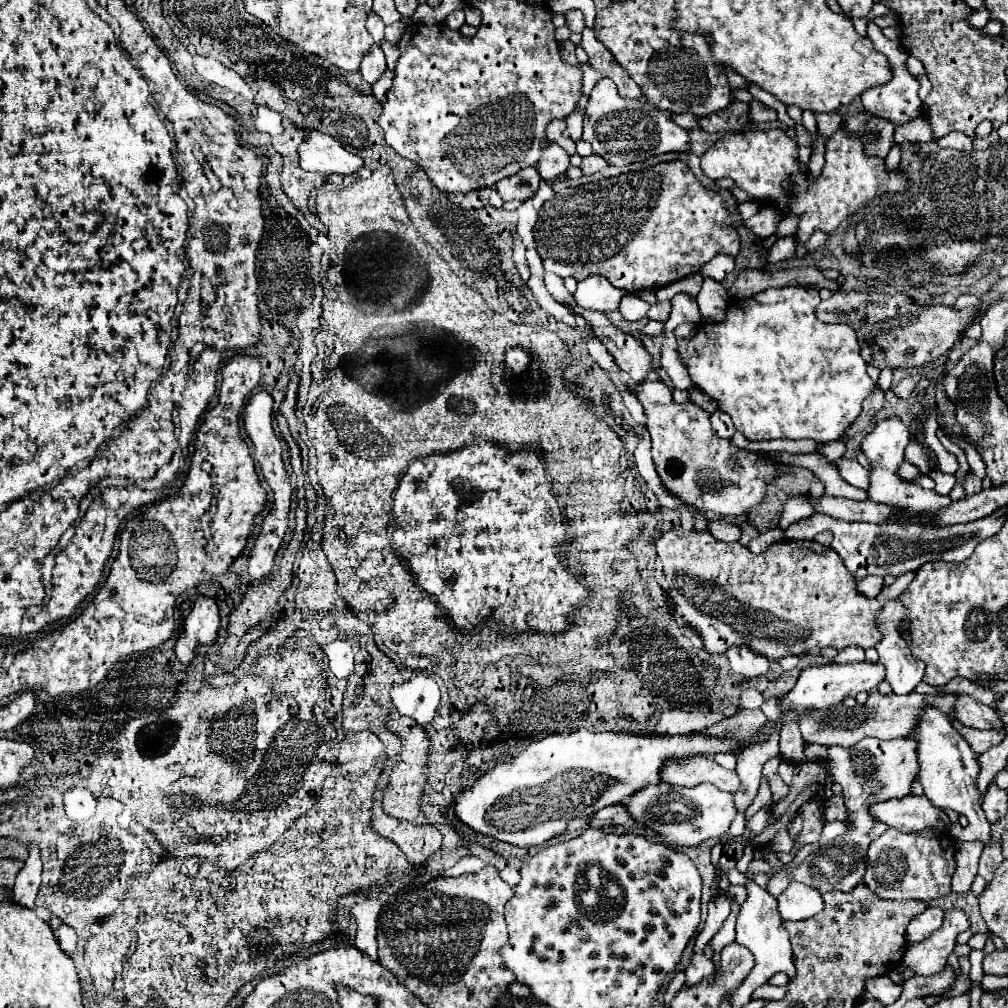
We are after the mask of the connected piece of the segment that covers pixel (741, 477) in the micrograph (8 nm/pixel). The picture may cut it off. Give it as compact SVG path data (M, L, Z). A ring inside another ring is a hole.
M644 380L636 386L636 396L646 412L646 428L652 438L652 460L656 466L656 472L662 480L662 484L682 498L686 504L702 510L702 512L716 512L722 516L742 516L752 506L760 504L760 500L766 498L768 486L780 476L778 468L780 462L768 456L768 452L750 452L744 448L734 446L728 438L720 438L712 432L710 414L704 412L700 406L688 402L678 404L672 400L672 390L662 380Z

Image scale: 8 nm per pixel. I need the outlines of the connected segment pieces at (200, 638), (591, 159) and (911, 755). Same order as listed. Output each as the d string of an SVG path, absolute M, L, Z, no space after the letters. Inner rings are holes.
M192 596L186 600L190 612L184 616L184 632L176 644L176 656L182 664L192 664L198 656L198 646L212 646L218 640L220 614L212 598Z
M592 154L588 158L582 158L582 166L580 168L582 168L584 174L596 174L596 172L602 172L606 166L608 166L608 162L604 162L604 158Z
M868 736L850 748L830 746L826 764L828 764L828 774L830 774L832 782L838 782L844 790L842 796L846 802L848 832L842 838L836 838L834 844L820 846L818 850L814 850L792 872L792 876L794 876L792 880L814 886L822 894L830 892L830 890L848 892L864 882L866 856L868 856L868 846L870 846L868 834L878 824L872 818L872 814L868 814L868 806L872 806L872 802L886 802L888 798L908 796L912 792L912 784L920 772L914 738L880 740L880 738Z

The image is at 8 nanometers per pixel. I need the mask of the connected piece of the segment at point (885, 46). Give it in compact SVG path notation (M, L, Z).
M868 22L868 38L872 40L872 44L876 46L876 50L880 50L880 54L884 54L888 58L888 64L892 66L892 80L886 82L884 86L876 86L872 90L864 90L864 94L860 96L862 98L862 104L868 112L876 114L876 116L882 116L890 122L908 122L912 118L916 118L920 114L920 98L918 98L918 80L908 72L906 68L906 58L908 54L904 52L904 48L900 46L900 42L892 42L888 40L884 34L882 34L882 28L878 28L874 22Z

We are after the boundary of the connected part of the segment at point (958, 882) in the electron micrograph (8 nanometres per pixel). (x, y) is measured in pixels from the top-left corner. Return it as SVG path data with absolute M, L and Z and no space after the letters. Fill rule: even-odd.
M960 842L956 846L956 874L952 876L952 892L958 896L968 894L978 874L978 858L982 854L982 848L982 842Z

